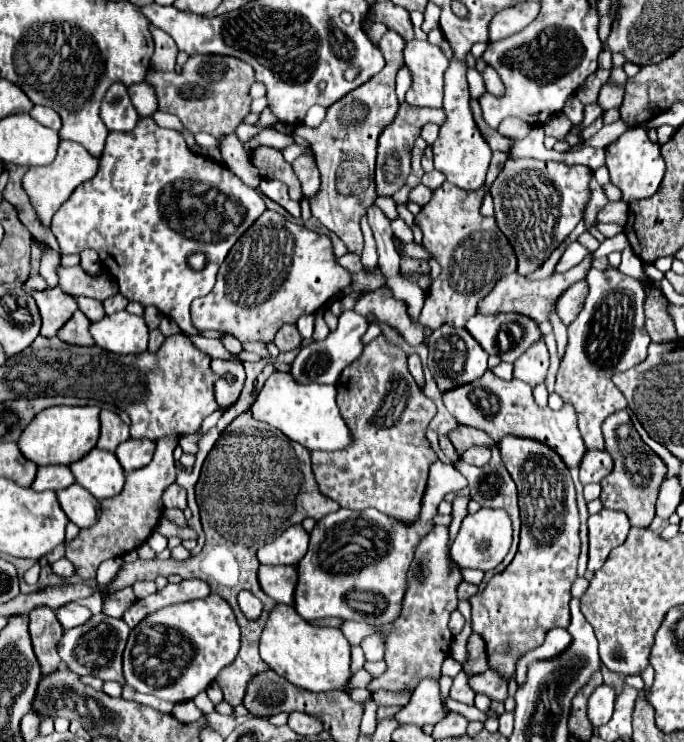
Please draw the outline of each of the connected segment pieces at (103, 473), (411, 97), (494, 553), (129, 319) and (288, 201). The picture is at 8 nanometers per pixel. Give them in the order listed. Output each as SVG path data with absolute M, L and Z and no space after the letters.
M94 448L82 460L70 464L70 470L76 476L76 482L98 500L116 496L124 488L124 468L114 452Z
M412 40L404 48L404 60L414 76L406 98L408 104L442 108L444 72L448 68L448 58L444 52L428 40Z
M480 508L476 514L470 514L462 520L460 532L450 548L454 562L460 568L478 568L478 570L494 570L508 554L512 544L512 522L504 510Z
M128 312L104 316L90 326L96 344L114 354L142 354L148 350L148 326L144 318Z
M262 180L258 188L260 188L260 192L266 194L270 200L274 200L274 202L278 202L282 208L286 208L294 218L300 218L300 214L302 214L300 202L296 202L296 200L292 200L292 198L288 196L288 186L284 186L284 184L278 182L278 180Z

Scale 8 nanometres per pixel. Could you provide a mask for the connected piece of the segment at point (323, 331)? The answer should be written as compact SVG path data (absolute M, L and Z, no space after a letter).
M317 311L316 312L316 322L313 332L313 339L314 340L323 340L325 339L330 330L324 321L324 311Z

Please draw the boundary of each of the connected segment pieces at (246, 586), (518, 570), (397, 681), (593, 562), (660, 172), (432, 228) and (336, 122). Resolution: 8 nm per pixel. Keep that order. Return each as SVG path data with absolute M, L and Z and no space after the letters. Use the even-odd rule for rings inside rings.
M252 412L240 414L240 418L236 418L232 426L228 426L220 434L216 446L204 462L204 470L200 472L200 482L196 484L196 500L206 532L206 546L202 554L184 562L136 560L132 564L124 564L120 568L120 574L112 582L112 590L122 590L140 580L154 580L156 576L180 574L182 578L204 580L214 594L218 592L220 596L224 596L238 618L242 630L242 646L234 662L220 670L216 682L224 692L224 700L230 706L238 706L244 700L242 696L248 688L248 682L256 674L268 670L266 662L258 656L258 640L276 602L260 590L260 562L256 558L258 548L266 542L272 542L292 524L300 524L304 518L320 520L326 514L336 512L340 506L332 498L320 494L310 466L310 450L292 442L280 430L254 420ZM206 558L210 562L210 570L206 568ZM240 590L250 590L262 601L262 616L258 620L248 620L238 608L236 596Z
M508 436L502 438L500 442L500 454L512 480L518 486L518 504L522 516L520 546L508 568L492 576L488 586L478 596L474 594L470 598L470 604L472 604L472 630L486 640L490 668L502 672L504 678L510 678L512 672L516 670L516 660L524 652L542 644L550 628L556 626L566 628L570 624L568 602L572 598L570 586L578 576L576 564L580 554L580 538L578 538L580 520L576 508L576 488L570 478L570 470L568 466L564 466L564 460L560 460L560 456L550 446L544 446L542 442L532 442L530 438Z
M436 526L432 534L420 540L414 562L408 570L410 584L402 602L402 612L392 624L378 628L386 632L384 660L388 668L382 676L374 678L368 684L368 692L406 690L406 688L416 688L418 682L426 676L440 678L440 666L442 666L442 660L448 656L450 642L452 642L452 634L448 630L448 618L458 606L456 588L462 582L460 570L448 568L446 544L448 544L446 526Z
M602 508L598 514L588 518L588 536L590 536L590 560L588 570L596 572L606 562L608 554L620 546L630 532L630 522L624 512Z
M630 128L616 142L606 146L606 166L610 170L610 180L622 190L622 200L638 200L652 196L664 178L666 162L660 154L660 144L654 144L644 128Z
M444 182L416 216L416 222L424 232L422 242L426 250L430 250L442 266L442 274L432 282L420 314L420 324L426 328L438 330L442 324L462 328L464 322L476 314L480 298L484 298L500 278L516 272L516 254L508 238L498 230L494 218L480 214L484 190L486 188L468 192Z
M388 30L378 48L386 58L386 66L380 74L372 76L368 82L348 92L336 104L328 108L324 120L324 140L312 140L312 152L320 170L320 190L316 196L308 198L312 216L316 216L330 232L334 232L348 248L350 254L362 254L362 228L360 218L376 200L374 182L374 160L376 160L376 140L386 124L392 122L398 110L398 98L394 90L394 78L398 68L404 64L402 48L404 40ZM340 164L342 164L342 188L340 188Z

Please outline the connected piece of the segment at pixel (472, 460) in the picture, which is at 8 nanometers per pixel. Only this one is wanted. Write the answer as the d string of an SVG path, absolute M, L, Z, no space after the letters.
M472 446L470 450L464 452L464 456L460 456L464 462L468 464L474 464L474 466L484 466L488 464L488 458L490 458L490 448L486 446Z

